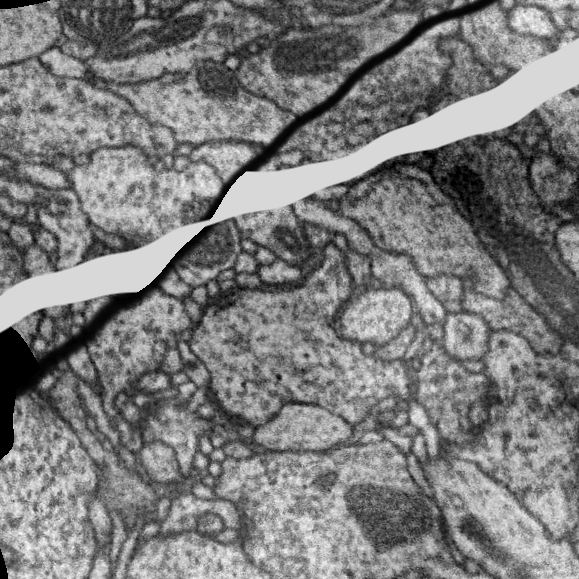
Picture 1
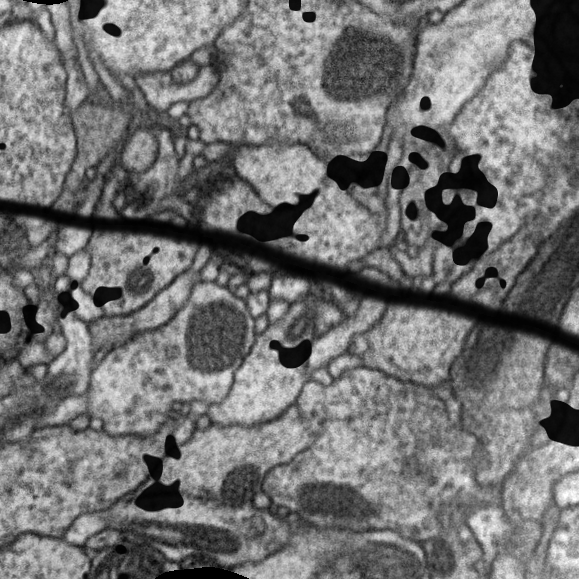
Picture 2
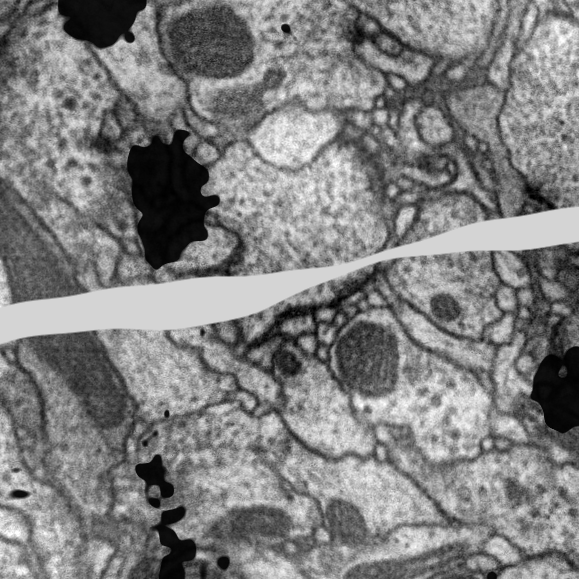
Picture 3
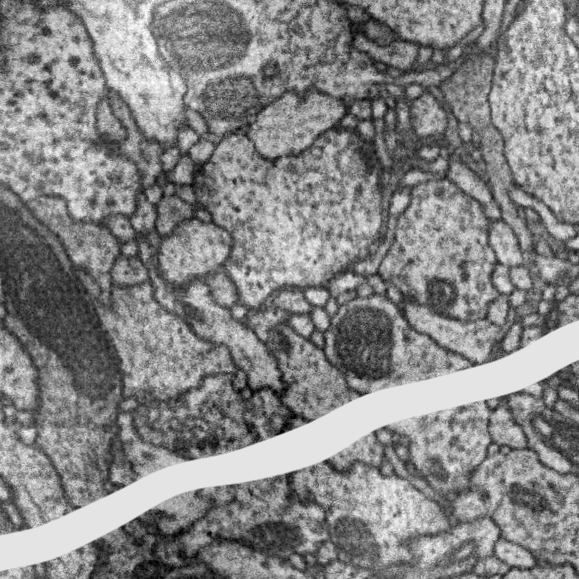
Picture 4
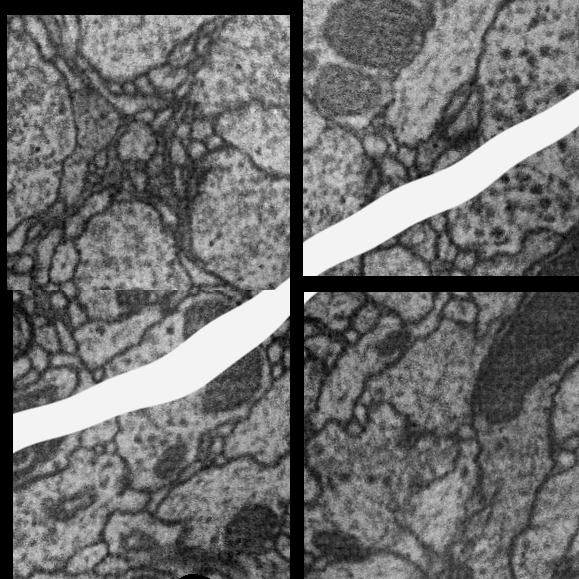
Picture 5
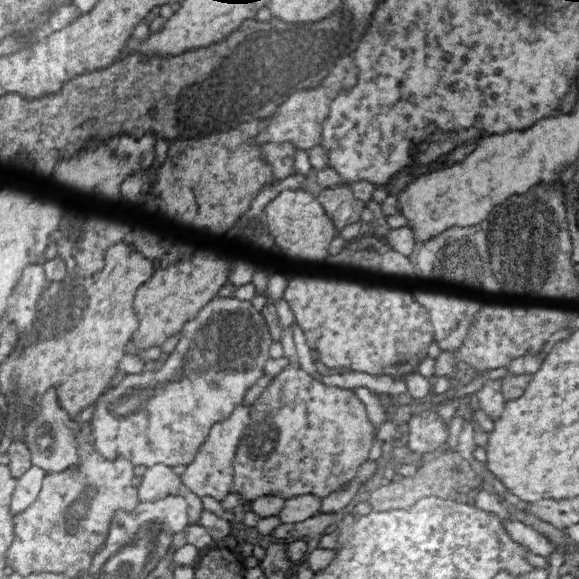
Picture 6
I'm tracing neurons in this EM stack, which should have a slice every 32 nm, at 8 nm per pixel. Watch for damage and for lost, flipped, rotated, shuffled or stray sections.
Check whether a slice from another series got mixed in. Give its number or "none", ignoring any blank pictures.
none

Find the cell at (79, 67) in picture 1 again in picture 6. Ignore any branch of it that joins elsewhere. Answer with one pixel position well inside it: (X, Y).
(27, 488)

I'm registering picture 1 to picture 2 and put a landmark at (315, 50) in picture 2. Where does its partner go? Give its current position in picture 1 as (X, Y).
(342, 529)

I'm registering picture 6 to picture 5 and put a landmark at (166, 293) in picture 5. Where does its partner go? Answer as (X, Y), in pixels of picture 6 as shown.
(265, 398)

